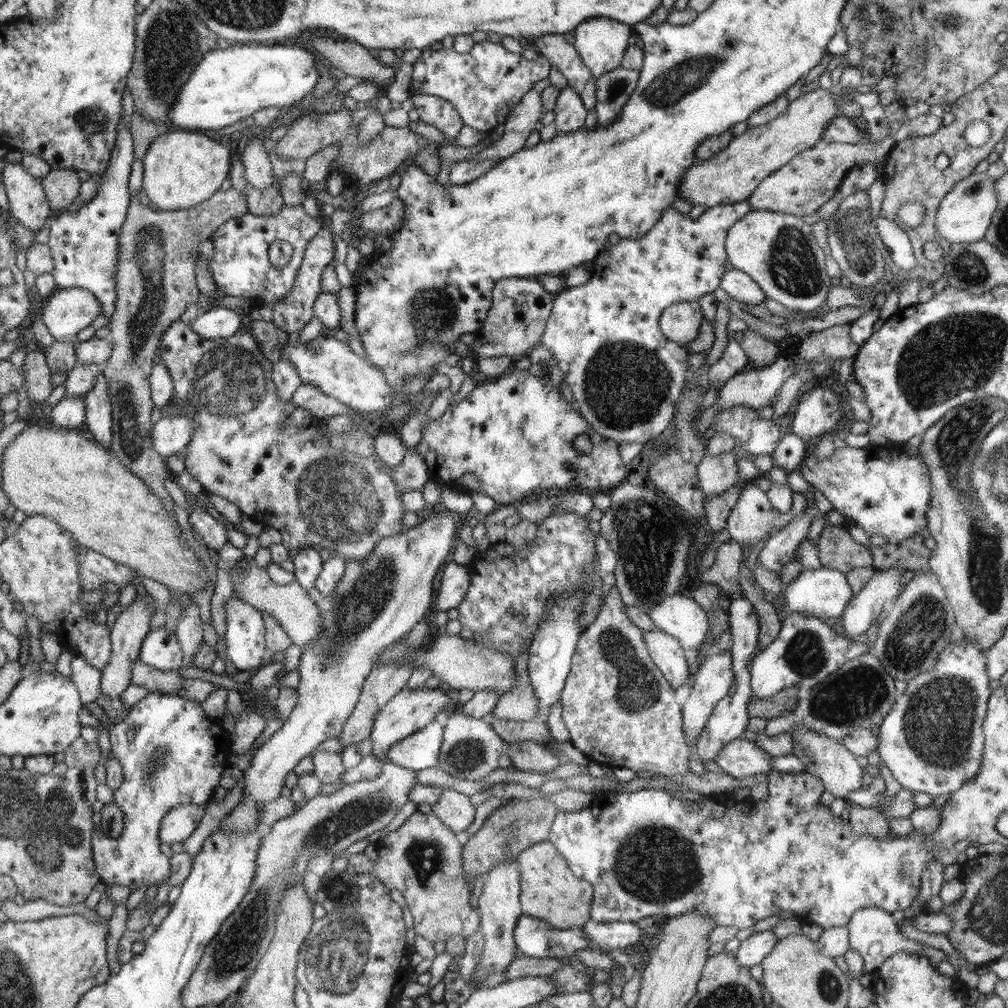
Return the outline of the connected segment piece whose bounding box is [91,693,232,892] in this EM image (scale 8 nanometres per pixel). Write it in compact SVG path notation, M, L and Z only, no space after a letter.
M148 693L144 698L141 698L135 705L129 708L129 713L127 717L120 723L114 724L114 726L109 731L109 737L111 742L111 750L116 757L116 760L121 764L124 780L122 784L117 788L113 789L114 792L114 801L113 803L116 806L120 807L120 810L124 812L123 814L123 823L124 828L120 833L118 838L108 838L102 832L101 826L95 826L95 830L92 833L92 853L94 865L96 865L96 873L100 875L100 881L102 884L108 885L109 887L114 886L128 886L128 888L136 891L140 887L150 885L158 885L158 888L161 888L162 885L166 884L170 875L170 863L169 858L167 858L160 851L160 840L159 840L159 826L164 818L164 815L167 814L171 808L174 808L178 805L193 804L193 805L207 805L211 800L213 800L213 794L215 788L219 785L222 772L228 766L228 756L231 751L231 736L223 729L220 721L209 719L204 715L204 709L202 705L196 701L189 701L184 699L184 697L168 694L158 694L158 693Z

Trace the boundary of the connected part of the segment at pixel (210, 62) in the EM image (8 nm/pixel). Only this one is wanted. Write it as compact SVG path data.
M252 44L252 46L230 46L226 50L210 50L206 56L193 68L190 78L182 85L168 118L173 129L218 130L242 121L254 112L268 106L280 108L303 99L316 86L318 71L315 67L315 55L299 46L288 48L278 44Z

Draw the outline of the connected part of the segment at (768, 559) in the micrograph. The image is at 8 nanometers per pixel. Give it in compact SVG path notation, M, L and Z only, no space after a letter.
M808 500L806 514L793 516L791 522L777 532L772 532L759 553L757 562L770 572L780 574L781 568L795 557L798 545L806 539L808 528L819 512L814 508L814 502Z

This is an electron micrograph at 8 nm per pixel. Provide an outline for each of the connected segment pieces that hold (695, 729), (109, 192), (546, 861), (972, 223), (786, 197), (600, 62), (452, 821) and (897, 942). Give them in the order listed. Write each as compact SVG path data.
M711 652L699 663L699 668L694 670L691 693L682 705L683 729L687 736L688 746L695 748L699 734L705 727L712 710L715 709L716 703L724 698L728 690L730 690L730 686L733 686L735 676L734 671L731 669L732 665L730 652L722 652L722 654Z
M122 117L119 118L117 126L116 142L111 150L108 169L102 174L101 183L98 184L96 195L88 202L82 201L82 206L78 211L67 212L55 215L48 221L50 229L47 245L53 260L54 270L51 272L55 283L60 289L80 287L89 290L96 300L100 301L104 316L111 319L115 311L117 297L115 274L117 271L117 256L119 255L119 236L122 225L128 214L130 204L130 188L128 187L128 177L131 174L132 162L134 162L134 145L131 130L124 123Z
M540 841L516 857L520 870L520 902L523 915L548 922L560 930L582 928L590 920L593 887L586 880L574 876L566 860L550 841Z
M973 171L970 176L957 182L941 200L936 215L936 228L950 244L978 242L985 238L997 206L995 181L984 172Z
M888 134L879 142L870 142L866 138L856 144L827 143L820 140L812 148L799 152L788 164L764 178L747 201L751 210L768 209L799 217L812 214L836 194L843 178L854 166L862 162L872 162L874 165L884 162L892 148L895 148L895 143L895 138Z
M606 17L584 20L574 28L574 43L583 63L597 77L621 66L632 28Z
M442 788L440 798L427 809L456 834L465 832L474 820L475 807L470 797L452 788Z
M860 908L860 910L856 910L852 914L852 918L850 918L847 928L849 931L849 944L864 959L863 967L866 973L873 974L877 968L885 963L887 958L899 954L899 952L913 952L914 954L925 954L927 959L938 968L942 968L940 964L944 962L942 970L946 972L948 978L951 976L957 977L958 975L958 971L954 970L943 951L926 944L922 945L916 940L910 940L910 938L903 936L893 916L882 910L882 908Z

